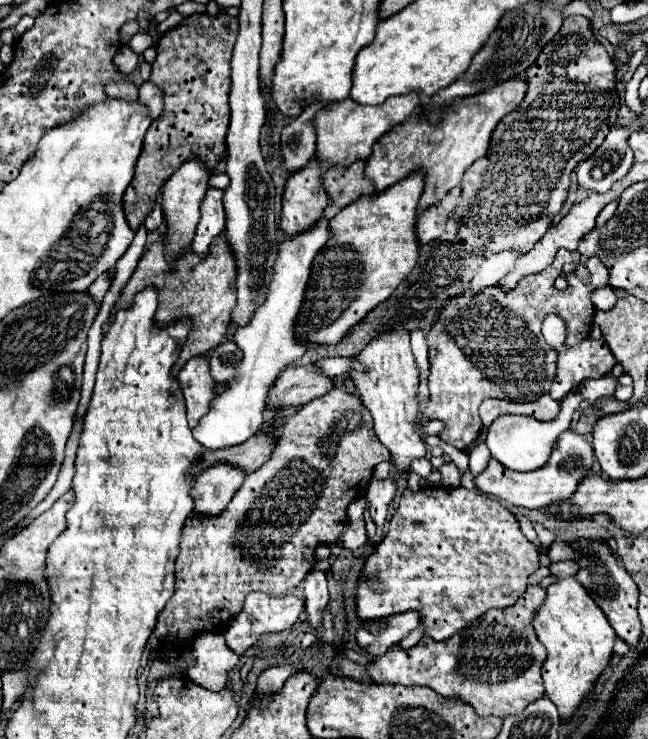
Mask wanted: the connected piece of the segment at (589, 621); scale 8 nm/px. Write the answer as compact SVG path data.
M574 577L560 579L558 585L550 585L546 589L546 599L542 607L538 607L532 625L540 643L548 651L548 657L542 665L546 695L558 707L560 717L570 719L580 701L594 687L594 681L602 669L608 665L614 651L612 647L616 633L604 617L602 609Z

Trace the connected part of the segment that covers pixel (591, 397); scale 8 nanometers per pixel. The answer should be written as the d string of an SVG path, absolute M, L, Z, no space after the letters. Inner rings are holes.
M606 375L606 377L600 377L600 379L588 379L586 383L580 385L580 395L584 401L588 403L594 403L596 399L600 397L606 397L606 395L614 395L614 389L616 389L616 379Z

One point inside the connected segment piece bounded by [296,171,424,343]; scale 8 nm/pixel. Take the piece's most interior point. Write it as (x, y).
(374, 246)

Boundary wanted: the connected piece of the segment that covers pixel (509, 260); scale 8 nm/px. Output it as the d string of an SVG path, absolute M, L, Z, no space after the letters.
M500 251L500 253L496 253L496 255L490 255L490 257L482 263L482 267L476 271L476 275L474 275L474 279L470 281L470 285L466 287L466 291L468 291L468 289L478 291L478 289L484 289L484 287L488 287L488 285L498 283L502 277L506 277L506 275L514 269L516 261L518 261L522 255L524 255L524 253L520 253L520 251Z

